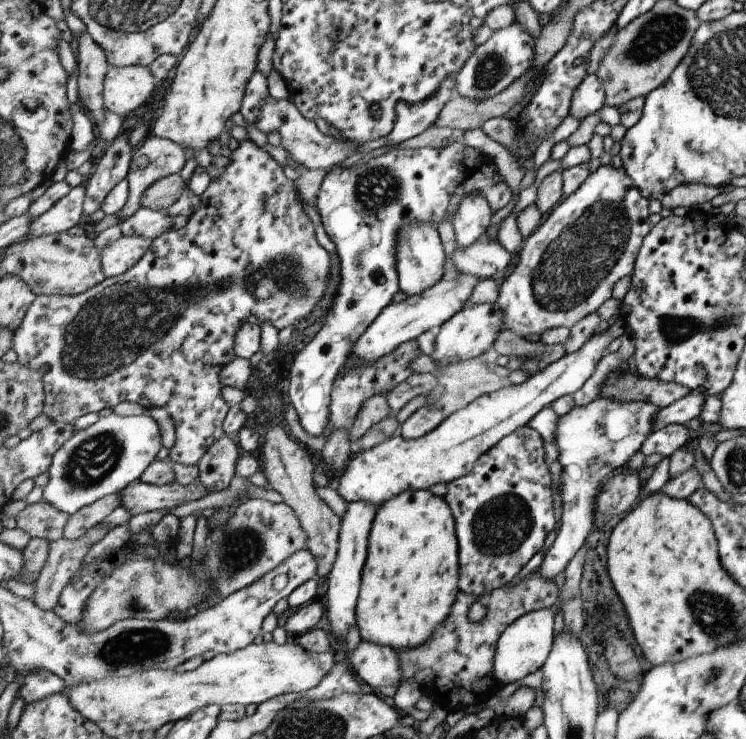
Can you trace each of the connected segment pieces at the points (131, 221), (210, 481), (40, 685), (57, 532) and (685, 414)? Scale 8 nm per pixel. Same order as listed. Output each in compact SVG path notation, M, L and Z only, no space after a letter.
M143 207L121 224L124 235L145 236L153 240L168 233L169 226L173 228L173 215L165 214L164 209L153 210Z
M223 435L201 459L199 480L209 490L226 489L237 472L237 462L243 451L236 437Z
M41 668L29 674L27 678L23 678L22 698L25 704L33 704L51 695L62 693L65 684L64 678Z
M40 500L25 506L15 519L17 526L27 530L32 537L56 541L63 538L63 528L67 526L70 517L69 513L59 510L57 506Z
M692 391L685 394L685 397L680 398L679 401L673 402L671 406L662 408L655 420L655 431L671 424L683 425L689 420L697 420L701 414L703 400L705 400L705 394Z

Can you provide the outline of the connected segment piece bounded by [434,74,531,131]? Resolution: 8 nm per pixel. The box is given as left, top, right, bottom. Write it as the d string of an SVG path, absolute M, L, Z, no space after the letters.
M521 76L503 92L485 100L458 95L445 106L434 126L439 128L459 128L462 131L481 128L487 120L507 114L515 104L519 104L529 90L531 76Z

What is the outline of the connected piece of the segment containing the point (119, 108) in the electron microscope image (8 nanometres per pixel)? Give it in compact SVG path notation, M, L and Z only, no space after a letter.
M111 66L104 82L105 106L122 118L129 116L153 94L157 83L150 67Z

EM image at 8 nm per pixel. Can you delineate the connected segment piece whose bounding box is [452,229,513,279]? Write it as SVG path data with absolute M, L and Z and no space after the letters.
M488 229L473 246L454 250L452 259L463 275L492 279L511 266L513 256L499 241L491 240Z

